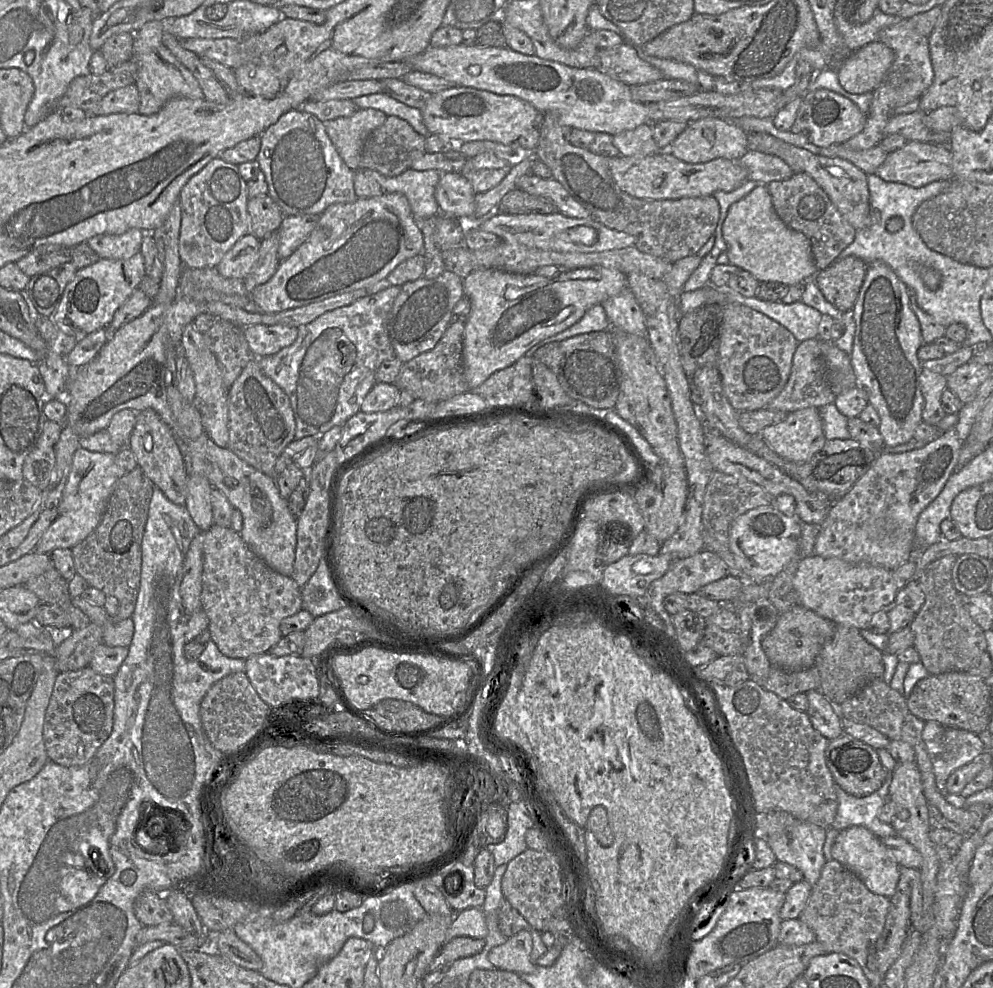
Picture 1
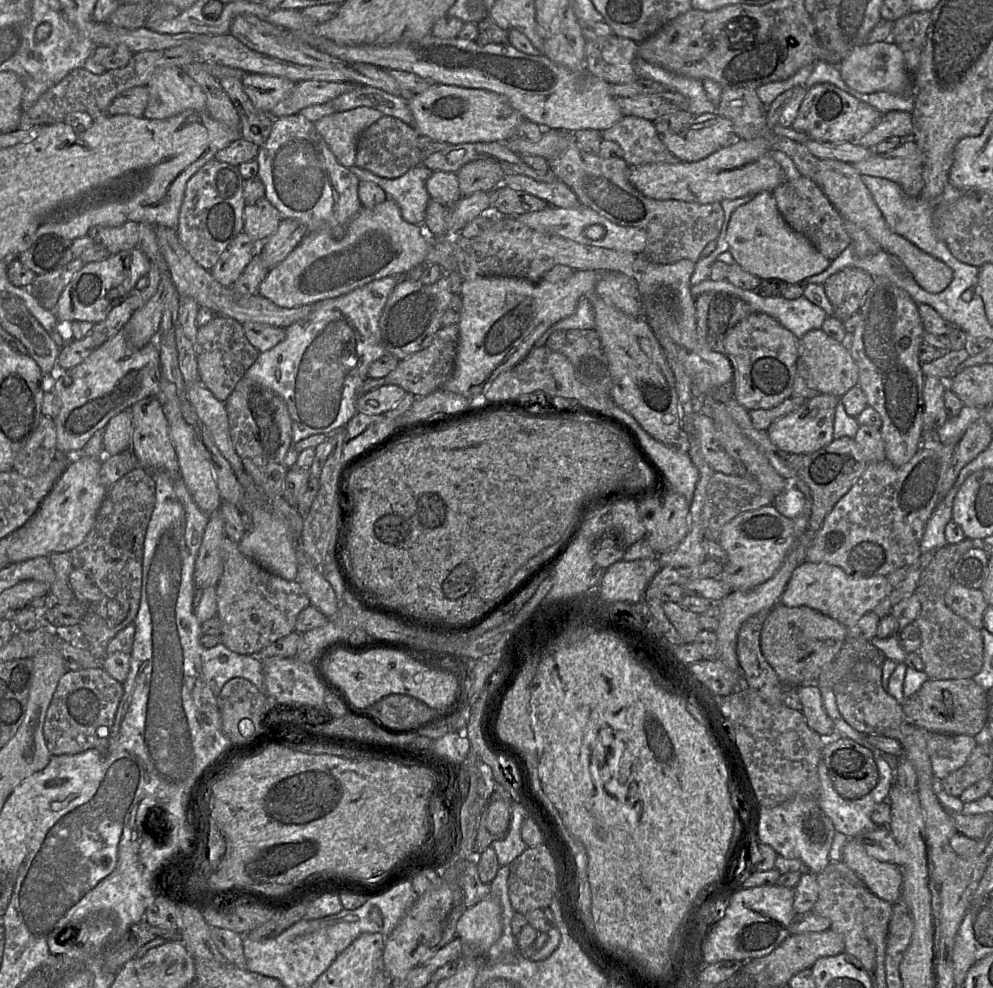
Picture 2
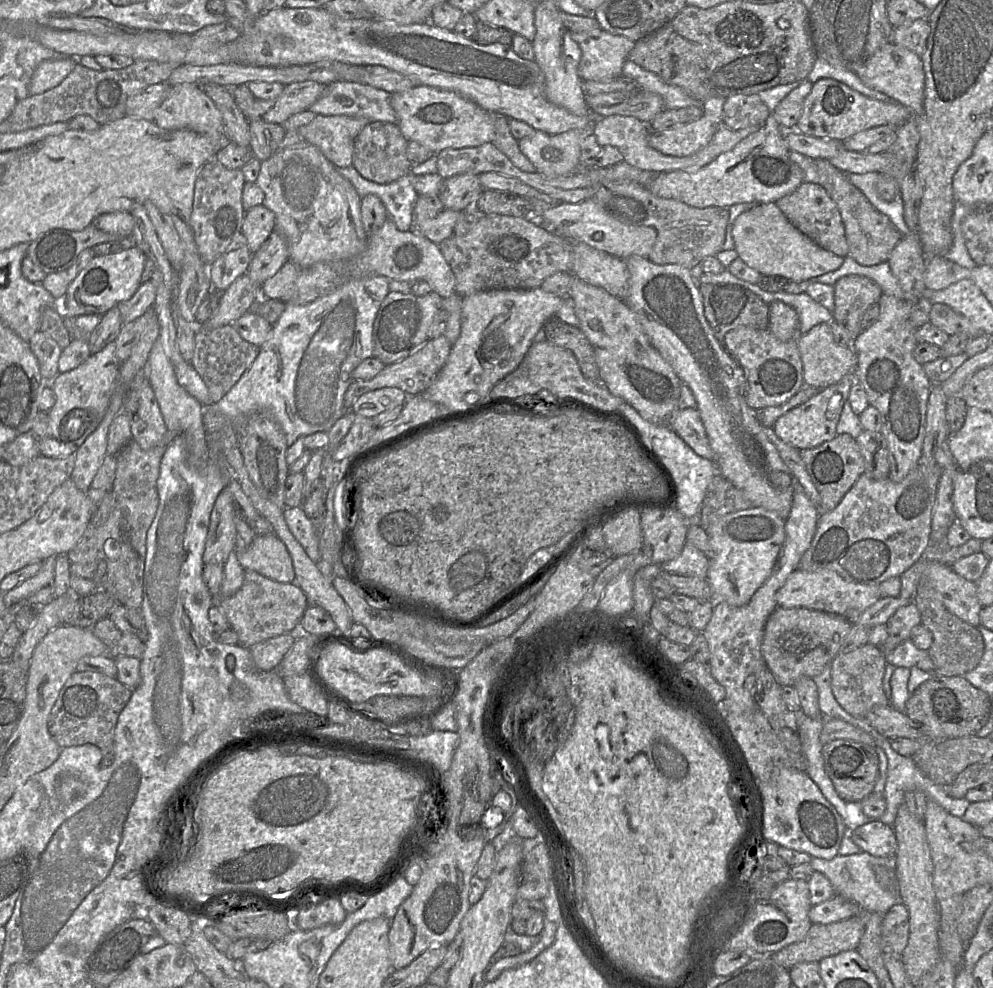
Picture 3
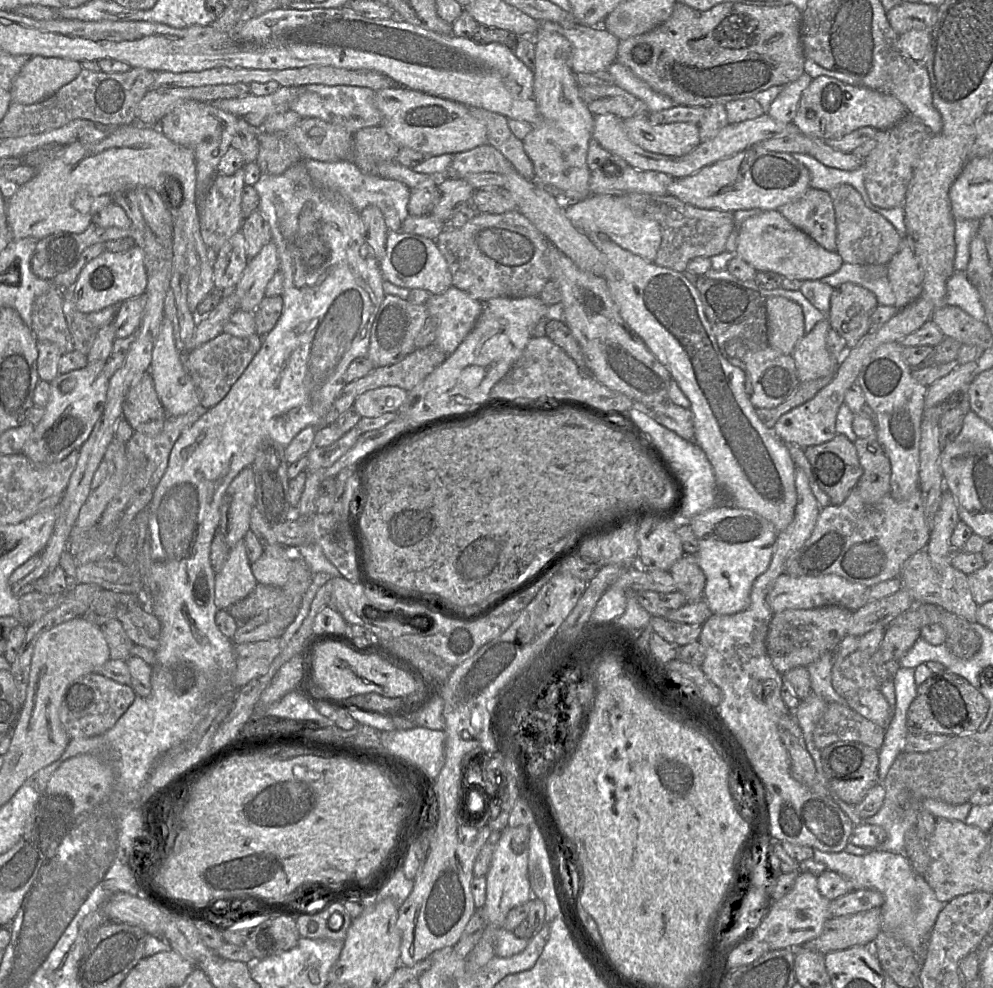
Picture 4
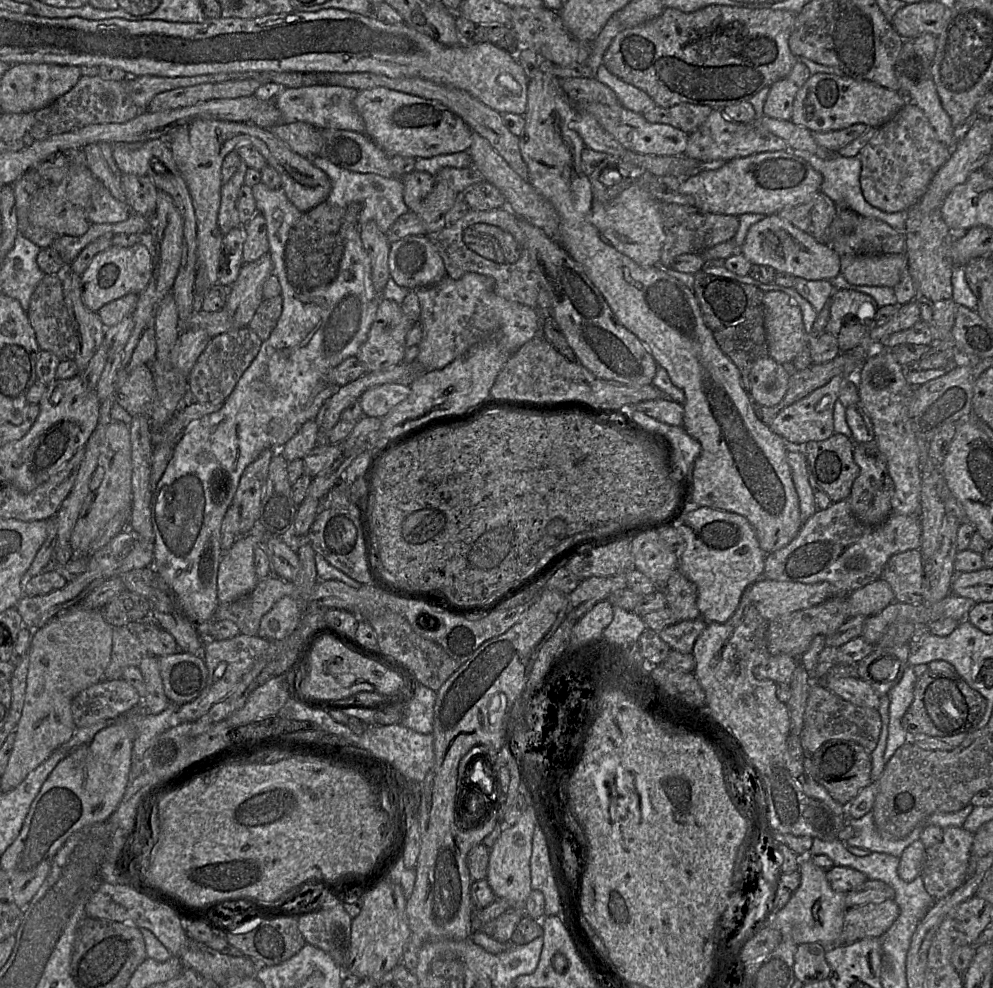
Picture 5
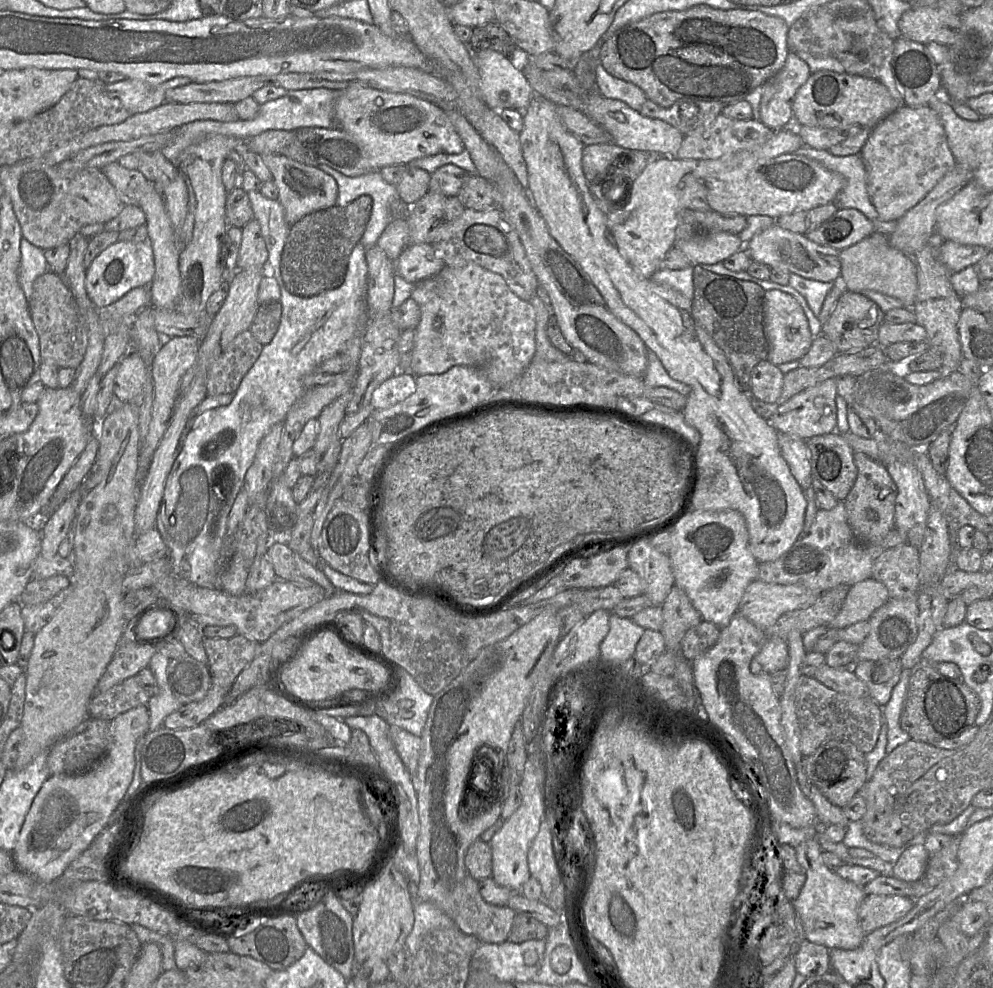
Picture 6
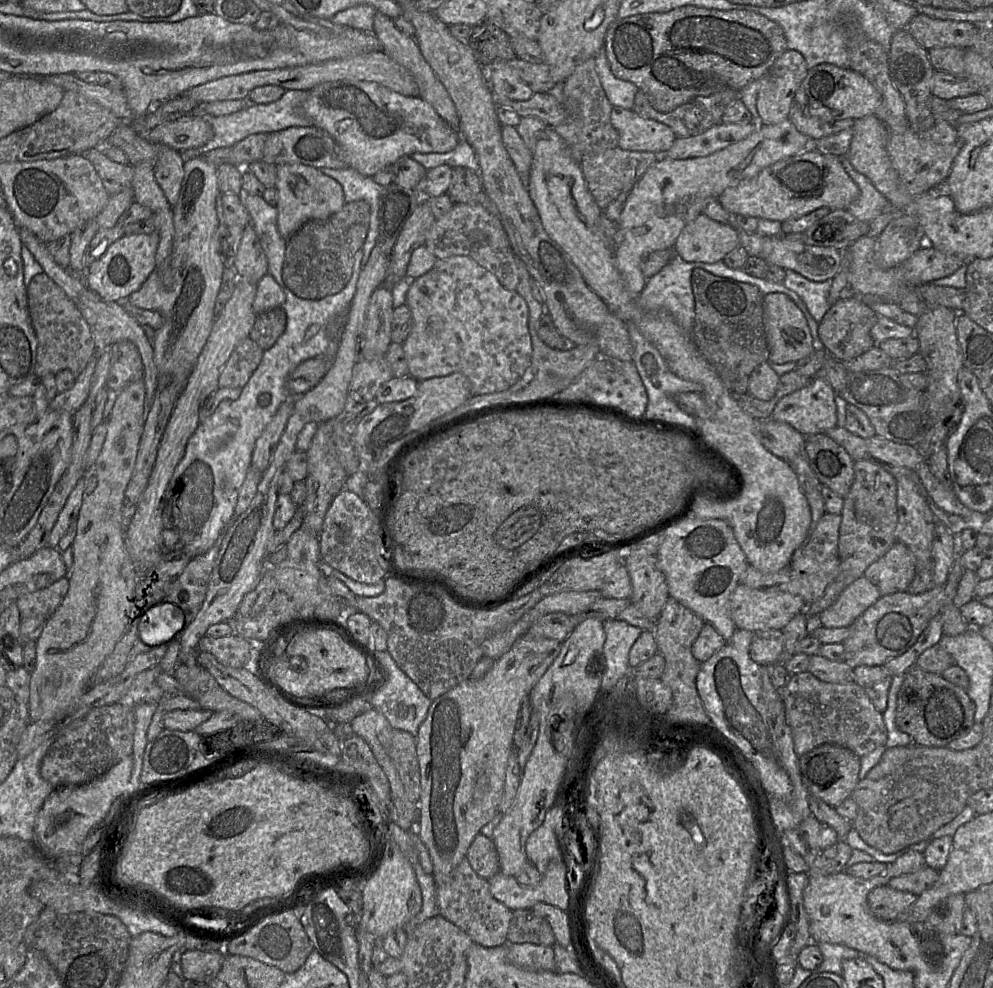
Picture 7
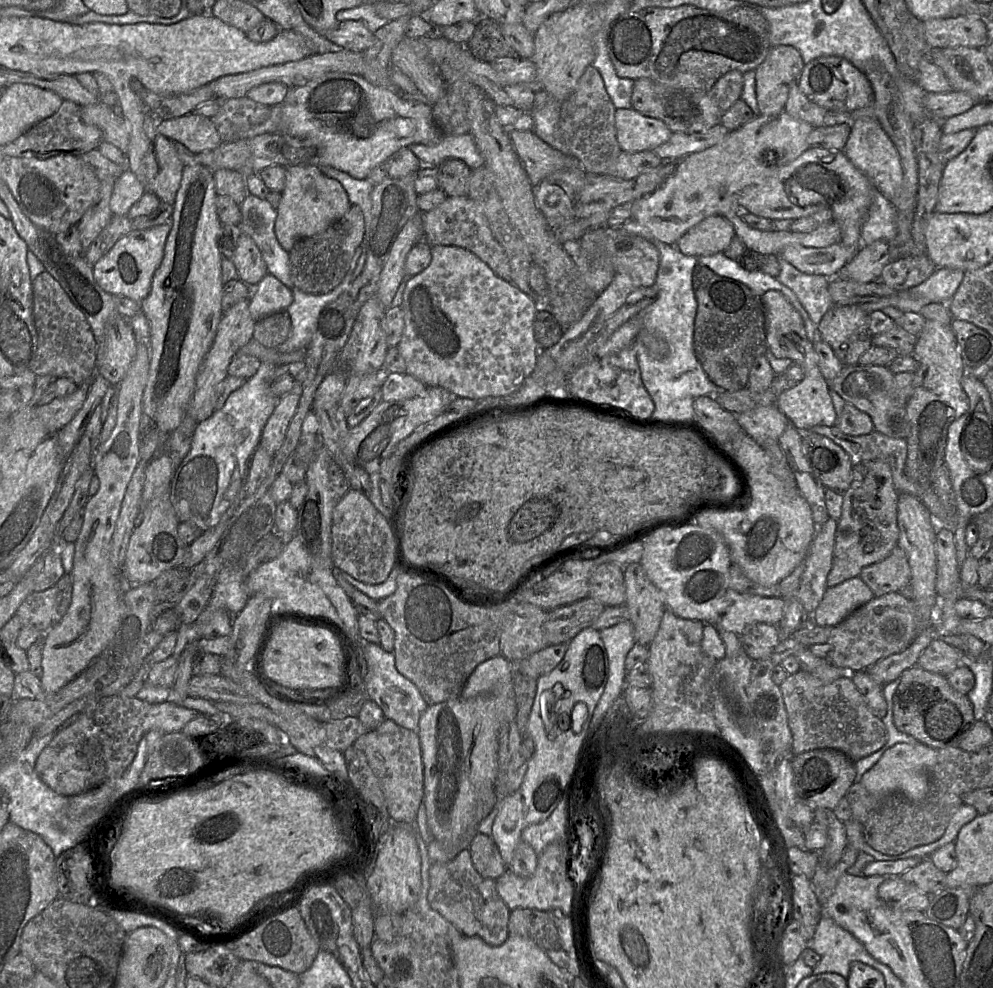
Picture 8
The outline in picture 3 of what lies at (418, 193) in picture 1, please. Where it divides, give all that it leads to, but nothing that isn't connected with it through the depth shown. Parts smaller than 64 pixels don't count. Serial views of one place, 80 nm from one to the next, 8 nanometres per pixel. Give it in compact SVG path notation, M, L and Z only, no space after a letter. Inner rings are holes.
M338 167L338 172L352 183L360 197L376 195L383 202L388 218L400 231L413 230L413 207L419 196L409 175L389 183L377 183L364 178L356 168Z

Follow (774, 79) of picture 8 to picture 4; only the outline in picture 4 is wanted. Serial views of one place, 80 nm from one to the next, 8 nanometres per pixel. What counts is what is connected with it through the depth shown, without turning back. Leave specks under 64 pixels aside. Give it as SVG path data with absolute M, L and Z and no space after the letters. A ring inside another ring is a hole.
M804 72L797 80L783 86L781 92L770 105L768 116L784 124L793 123L801 96L811 81L812 78Z

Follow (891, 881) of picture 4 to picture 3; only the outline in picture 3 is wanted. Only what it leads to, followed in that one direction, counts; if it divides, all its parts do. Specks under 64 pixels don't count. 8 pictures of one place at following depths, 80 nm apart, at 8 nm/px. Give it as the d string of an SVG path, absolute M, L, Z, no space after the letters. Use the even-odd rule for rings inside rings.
M860 852L847 856L836 855L831 860L812 857L810 865L814 871L822 873L830 880L836 894L855 902L862 910L886 915L893 906L901 903L897 888L897 878L895 889L885 889L877 881L874 871L874 868L879 865L896 871L896 855L891 857L876 857L866 852Z

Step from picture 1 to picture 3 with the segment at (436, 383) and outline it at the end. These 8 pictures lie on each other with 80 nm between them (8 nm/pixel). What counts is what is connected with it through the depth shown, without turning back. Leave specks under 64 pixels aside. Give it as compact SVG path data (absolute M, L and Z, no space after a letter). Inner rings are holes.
M441 335L433 340L428 340L423 346L403 360L386 365L374 378L370 380L353 380L344 395L346 409L351 410L354 402L366 392L384 387L397 387L409 396L423 393L437 378L446 363L451 349L452 344L444 335Z

